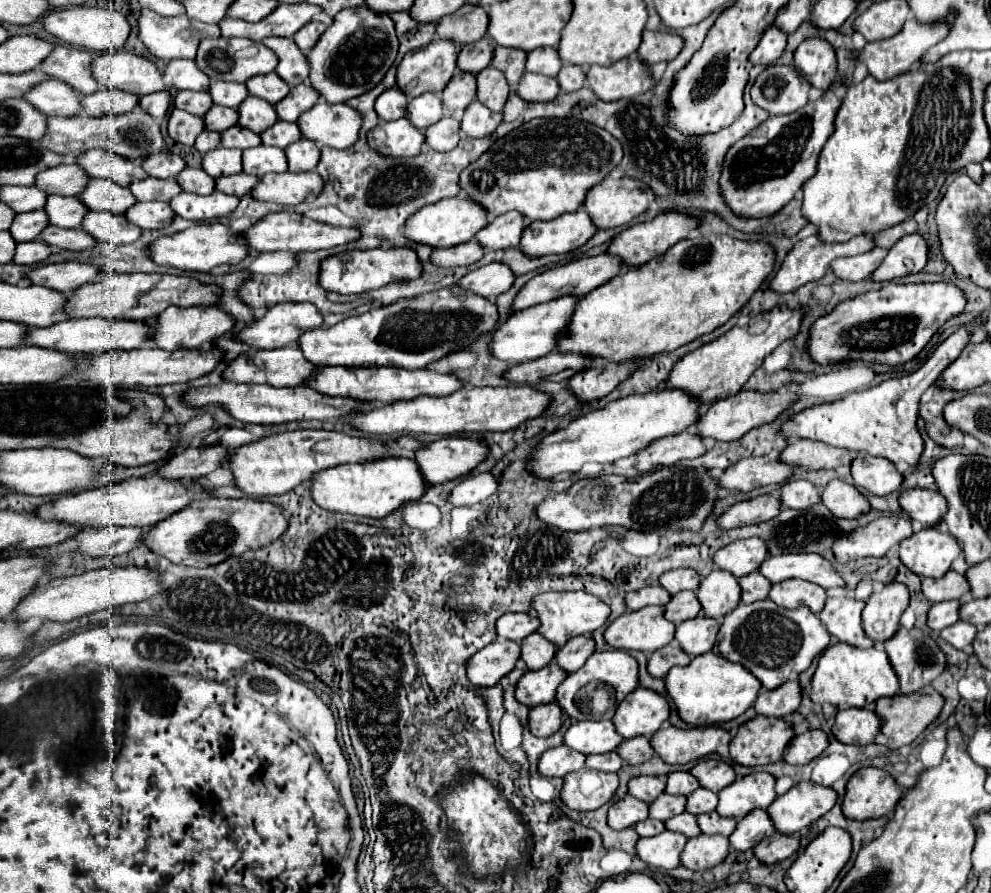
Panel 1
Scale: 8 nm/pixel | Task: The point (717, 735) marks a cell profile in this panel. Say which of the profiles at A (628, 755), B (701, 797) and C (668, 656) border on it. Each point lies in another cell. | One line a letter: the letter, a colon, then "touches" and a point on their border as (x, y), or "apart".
A: touches (651, 746)
B: apart
C: apart

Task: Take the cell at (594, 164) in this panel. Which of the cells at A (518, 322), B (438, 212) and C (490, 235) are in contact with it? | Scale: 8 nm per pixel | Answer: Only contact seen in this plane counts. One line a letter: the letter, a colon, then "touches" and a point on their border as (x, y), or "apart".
A: apart
B: touches (477, 204)
C: touches (510, 211)

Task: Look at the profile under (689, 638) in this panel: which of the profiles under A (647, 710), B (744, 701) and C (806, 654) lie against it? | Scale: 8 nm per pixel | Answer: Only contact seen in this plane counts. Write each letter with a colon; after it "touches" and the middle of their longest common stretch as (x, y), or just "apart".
A: apart
B: touches (702, 653)
C: touches (716, 634)

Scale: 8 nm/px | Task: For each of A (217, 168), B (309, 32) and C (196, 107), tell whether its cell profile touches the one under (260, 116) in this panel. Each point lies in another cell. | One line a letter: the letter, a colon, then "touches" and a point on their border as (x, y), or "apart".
A: apart
B: apart
C: apart

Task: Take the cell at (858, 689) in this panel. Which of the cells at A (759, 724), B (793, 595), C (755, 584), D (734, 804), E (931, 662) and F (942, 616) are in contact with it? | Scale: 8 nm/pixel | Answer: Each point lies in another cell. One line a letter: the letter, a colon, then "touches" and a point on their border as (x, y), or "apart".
A: apart
B: apart
C: apart
D: apart
E: touches (893, 670)
F: apart

